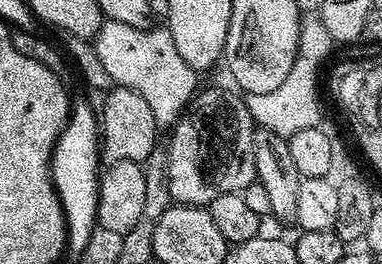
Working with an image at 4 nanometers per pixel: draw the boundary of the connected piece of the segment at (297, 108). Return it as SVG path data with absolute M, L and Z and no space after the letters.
M322 25L300 26L297 57L285 81L281 81L281 85L277 85L273 93L246 96L251 120L259 127L285 136L297 133L301 129L320 126L324 121L323 111L319 108L319 70L322 69L331 47L333 48L333 40L329 37L329 29L325 29Z

